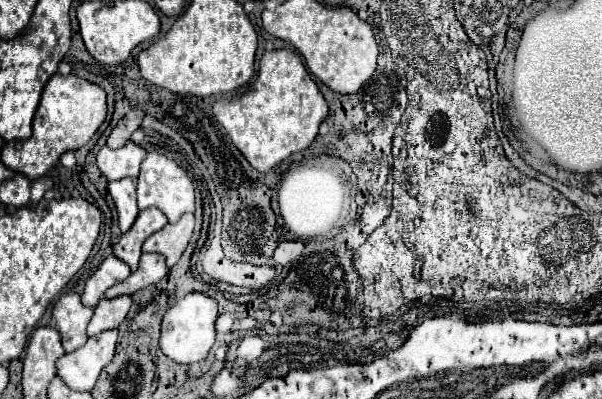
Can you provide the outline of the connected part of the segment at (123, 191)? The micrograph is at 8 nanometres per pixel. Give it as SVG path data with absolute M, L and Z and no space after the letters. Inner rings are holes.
M125 177L125 179L119 179L119 181L111 181L107 185L107 189L109 189L109 195L113 197L117 213L119 213L121 233L125 233L125 231L131 229L131 225L135 223L135 219L139 215L137 199L135 199L135 181Z

